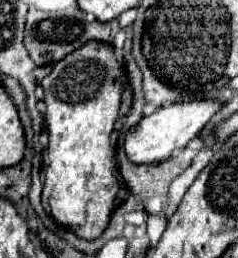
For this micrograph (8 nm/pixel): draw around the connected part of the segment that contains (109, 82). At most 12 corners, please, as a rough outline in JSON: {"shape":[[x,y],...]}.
{"shape":[[90,41],[40,81],[42,205],[82,239],[120,191],[124,67]]}

